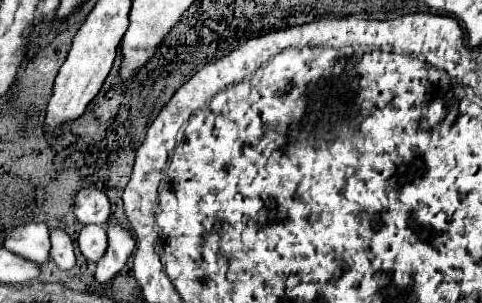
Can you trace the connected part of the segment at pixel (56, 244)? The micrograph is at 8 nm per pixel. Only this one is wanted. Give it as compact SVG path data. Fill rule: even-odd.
M56 228L50 232L50 260L60 268L60 270L70 270L76 264L76 256L74 256L74 244L72 238L62 230Z

